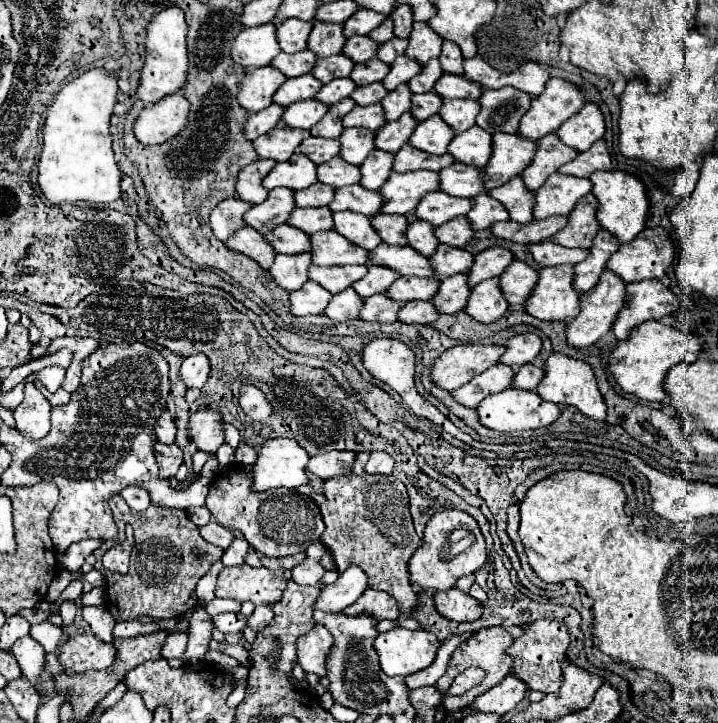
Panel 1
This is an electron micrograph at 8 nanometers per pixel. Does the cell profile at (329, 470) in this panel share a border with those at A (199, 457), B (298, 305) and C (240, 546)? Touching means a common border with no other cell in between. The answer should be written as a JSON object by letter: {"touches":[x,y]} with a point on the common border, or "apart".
{"A":"apart","B":"apart","C":"apart"}

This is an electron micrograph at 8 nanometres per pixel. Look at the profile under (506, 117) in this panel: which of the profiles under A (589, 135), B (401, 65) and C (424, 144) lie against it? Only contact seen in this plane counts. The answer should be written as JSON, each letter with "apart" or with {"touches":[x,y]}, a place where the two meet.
{"A":"apart","B":"apart","C":"apart"}

